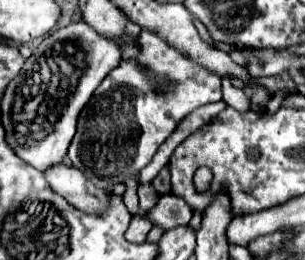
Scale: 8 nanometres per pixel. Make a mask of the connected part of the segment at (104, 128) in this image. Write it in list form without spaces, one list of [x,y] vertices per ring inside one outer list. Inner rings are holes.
[[[142,28],[138,36],[138,54],[134,58],[122,58],[120,64],[102,80],[102,84],[96,88],[90,102],[80,112],[78,130],[68,148],[68,158],[72,160],[74,168],[82,170],[82,174],[88,180],[92,180],[98,188],[112,190],[114,184],[124,182],[126,178],[130,178],[134,172],[138,172],[152,160],[158,146],[176,130],[182,118],[186,118],[198,106],[204,106],[208,102],[218,102],[218,100],[222,100],[222,86],[218,74],[204,70],[204,66],[198,66],[198,62],[190,60],[186,54],[170,46],[164,38]],[[154,76],[162,76],[168,80],[164,92],[156,90]]]

